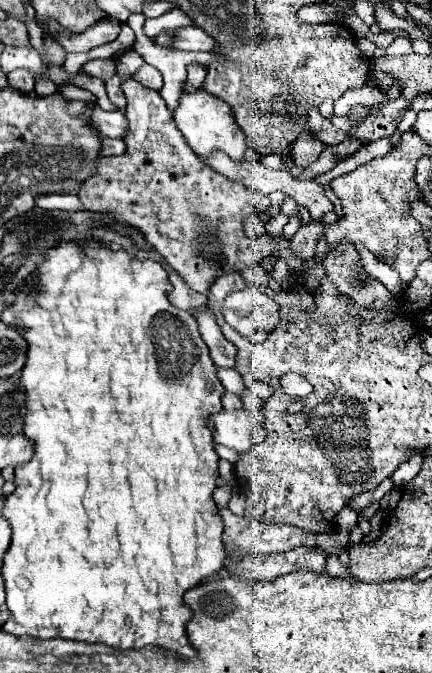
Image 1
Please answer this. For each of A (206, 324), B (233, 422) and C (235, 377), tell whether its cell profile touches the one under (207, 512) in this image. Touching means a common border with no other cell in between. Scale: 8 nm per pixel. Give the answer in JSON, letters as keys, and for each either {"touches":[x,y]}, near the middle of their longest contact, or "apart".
{"A":{"touches":[205,344]},"B":{"touches":[211,426]},"C":{"touches":[220,380]}}

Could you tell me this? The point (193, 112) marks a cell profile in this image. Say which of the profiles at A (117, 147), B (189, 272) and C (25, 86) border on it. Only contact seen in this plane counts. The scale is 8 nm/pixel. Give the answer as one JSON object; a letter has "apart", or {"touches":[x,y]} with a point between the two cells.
{"A":"apart","B":{"touches":[184,138]},"C":"apart"}

